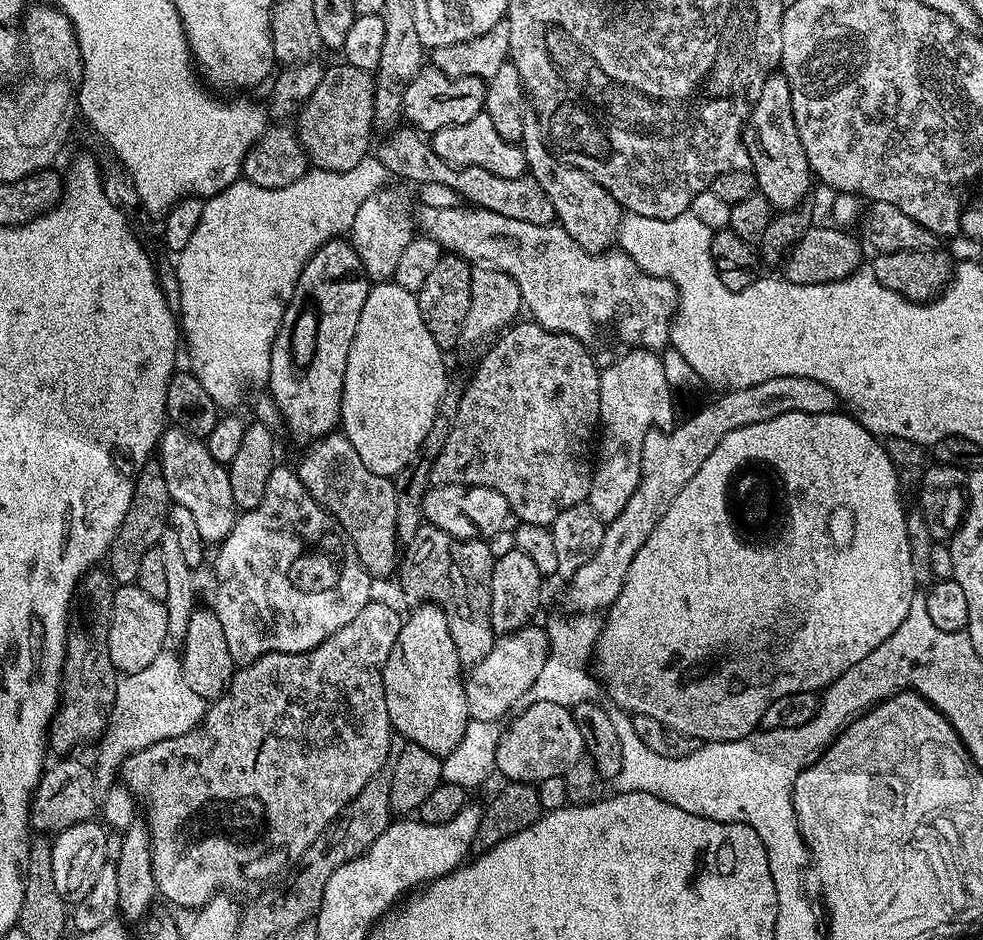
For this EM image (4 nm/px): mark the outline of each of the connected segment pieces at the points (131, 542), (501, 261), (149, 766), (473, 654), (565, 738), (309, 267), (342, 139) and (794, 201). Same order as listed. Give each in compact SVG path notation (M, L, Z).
M150 458L136 475L130 510L126 510L126 518L122 518L122 526L106 557L107 571L117 585L136 583L138 570L142 567L142 557L146 555L146 550L159 545L162 534L168 527L168 509L172 505L170 490L166 490L166 478L162 474L160 461Z
M424 208L421 213L419 231L423 235L429 236L441 249L473 265L497 268L514 278L523 307L532 315L529 317L546 330L564 332L570 338L582 342L597 364L612 364L634 348L663 350L669 347L672 317L677 309L676 287L668 280L647 276L624 252L609 250L590 254L555 222L534 226L534 222L502 218L502 214L487 212L485 208Z
M373 598L366 606L362 606L362 610L358 610L358 615L351 622L342 626L342 630L330 634L330 638L326 638L318 646L305 652L271 652L233 671L230 686L222 696L207 705L204 719L196 728L180 737L168 738L154 743L148 749L138 750L122 762L119 779L141 805L144 803L142 816L152 839L154 882L161 897L165 896L170 903L177 904L180 908L199 910L206 902L228 890L228 887L240 888L247 880L272 880L279 872L287 873L293 866L299 865L308 847L360 793L362 786L366 786L366 782L374 778L374 774L383 770L389 763L394 739L390 714L386 714L384 667L386 658L390 658L390 650L394 650L401 623L402 612L383 604L379 598Z
M427 522L420 525L414 538L407 541L402 559L398 564L400 588L409 600L409 605L436 604L446 614L450 626L450 638L454 638L454 646L458 650L461 665L471 666L482 662L486 654L490 654L493 644L496 643L497 633L492 631L490 622L490 590L492 589L492 566L494 557L490 554L487 542L478 540L456 540L446 530L438 530Z
M534 702L521 707L511 720L512 725L501 731L500 741L496 747L496 772L504 775L505 781L537 785L546 778L563 776L566 770L570 770L570 766L574 766L574 762L578 762L585 755L582 730L578 730L574 722L572 709L558 706L558 702Z
M344 238L327 240L327 242L325 242L325 244L306 262L306 266L302 270L302 274L296 283L294 294L285 308L285 313L282 314L281 325L278 326L277 336L273 340L266 388L272 397L272 401L278 406L283 427L285 429L288 427L289 434L292 435L298 443L304 444L303 446L311 445L313 442L322 439L323 436L331 436L337 431L340 423L340 411L342 410L342 386L346 378L346 358L350 358L350 346L354 342L354 334L358 330L358 318L362 318L362 306L366 306L369 287L370 281L368 275L364 273L362 262L358 258L356 251L352 249L351 243Z
M337 62L333 68L325 67L322 82L318 82L314 94L310 94L308 103L298 113L300 144L312 168L327 172L354 170L354 166L369 155L373 143L372 124L376 120L375 85L373 73L363 72L349 64Z
M777 70L766 78L766 86L762 86L762 94L758 94L758 102L752 104L748 119L744 122L744 145L750 154L750 169L756 178L758 191L770 202L776 212L786 212L789 208L799 205L800 200L814 184L812 167L806 158L806 150L802 150L802 138L798 138L798 126L794 126L794 110L790 98L790 82L784 77L783 71Z

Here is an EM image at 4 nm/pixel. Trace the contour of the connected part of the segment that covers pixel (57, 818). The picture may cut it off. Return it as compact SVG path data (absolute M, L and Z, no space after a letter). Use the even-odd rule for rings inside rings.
M60 758L57 764L49 763L44 769L35 792L32 794L32 802L30 805L30 824L37 833L55 834L66 830L75 824L87 824L97 815L98 812L98 789L96 787L93 769L83 764L80 760L72 760L76 758Z

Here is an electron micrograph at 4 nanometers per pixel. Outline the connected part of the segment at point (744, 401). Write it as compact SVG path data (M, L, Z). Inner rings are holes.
M797 376L769 378L767 382L758 382L758 386L734 388L717 396L720 396L717 400L710 401L689 420L680 425L677 423L671 430L649 430L646 434L642 442L642 474L638 490L630 494L626 510L622 510L618 518L607 521L602 546L598 546L590 562L567 581L568 604L573 613L600 614L615 602L622 590L622 582L626 582L626 570L630 570L630 562L634 562L634 554L642 550L642 542L650 538L654 526L662 522L662 514L670 510L670 502L674 502L682 486L698 474L702 462L718 450L718 442L722 442L730 430L754 426L754 422L770 422L770 418L778 418L778 414L826 414L838 408L838 397L830 386L814 382L814 378Z

